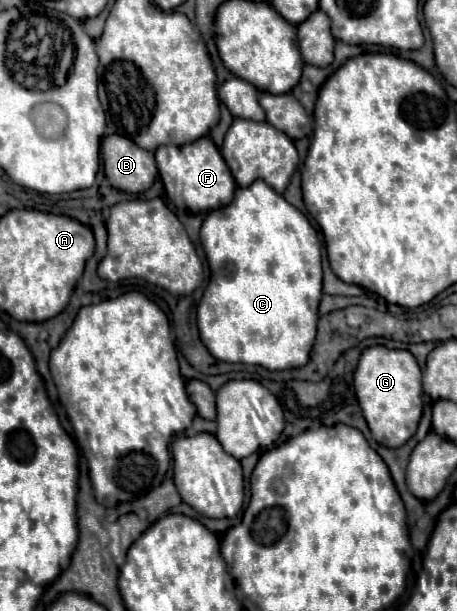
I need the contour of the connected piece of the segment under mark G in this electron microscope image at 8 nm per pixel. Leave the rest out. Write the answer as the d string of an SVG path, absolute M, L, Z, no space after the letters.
M371 346L363 350L359 364L355 368L355 394L369 424L369 430L381 446L399 448L417 430L423 414L423 388L421 388L421 368L411 352L391 350L385 346Z

